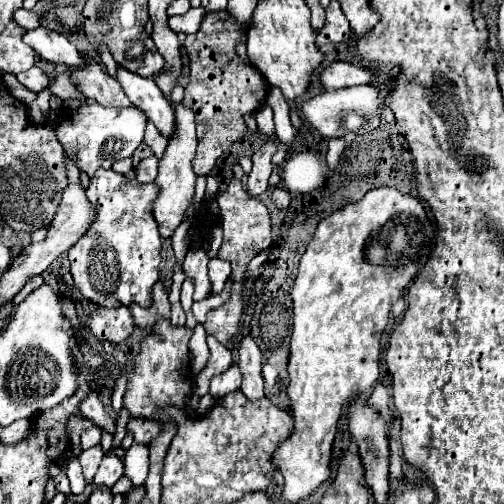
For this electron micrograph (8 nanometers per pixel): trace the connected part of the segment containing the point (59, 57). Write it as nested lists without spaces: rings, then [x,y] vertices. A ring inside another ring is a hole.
[[[36,28],[28,30],[24,34],[24,42],[36,50],[36,54],[52,64],[64,64],[70,68],[84,68],[86,62],[82,54],[76,50],[76,46],[58,32],[52,32],[48,28]]]

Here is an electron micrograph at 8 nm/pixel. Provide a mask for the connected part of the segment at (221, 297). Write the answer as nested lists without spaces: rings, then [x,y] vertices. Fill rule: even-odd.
[[[230,278],[226,281],[223,291],[214,296],[209,296],[201,301],[194,302],[192,305],[192,313],[197,323],[204,324],[206,321],[207,313],[221,306],[230,296],[230,288],[232,287],[232,281]]]

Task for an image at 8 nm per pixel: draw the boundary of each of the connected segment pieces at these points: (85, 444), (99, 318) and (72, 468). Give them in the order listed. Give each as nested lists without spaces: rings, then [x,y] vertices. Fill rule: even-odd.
[[[96,426],[84,430],[84,432],[82,432],[82,448],[88,450],[88,448],[92,448],[92,446],[98,446],[98,444],[100,444],[100,436],[102,436],[102,432],[100,432]]]
[[[120,306],[116,310],[112,308],[96,308],[96,314],[90,316],[90,332],[98,338],[98,340],[108,340],[112,344],[120,344],[122,340],[126,340],[134,330],[134,320],[130,314],[130,308]]]
[[[74,458],[68,464],[66,474],[69,479],[71,492],[75,495],[82,493],[86,487],[86,482],[77,458]]]

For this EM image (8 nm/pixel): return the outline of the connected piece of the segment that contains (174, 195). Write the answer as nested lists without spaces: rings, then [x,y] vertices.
[[[184,104],[174,106],[174,110],[176,110],[176,132],[168,140],[168,148],[164,152],[164,158],[160,160],[158,176],[156,176],[156,184],[160,186],[160,194],[154,202],[154,218],[158,222],[162,238],[170,238],[174,234],[174,230],[180,226],[180,222],[184,220],[186,210],[192,204],[194,186],[196,186],[196,172],[192,170],[192,158],[194,158],[196,144],[198,144],[194,114]]]

